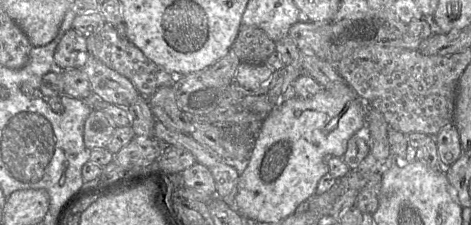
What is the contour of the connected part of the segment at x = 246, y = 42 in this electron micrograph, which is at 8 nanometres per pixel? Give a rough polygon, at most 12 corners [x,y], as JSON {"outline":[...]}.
{"outline":[[242,24],[232,50],[242,62],[264,63],[275,42]]}

